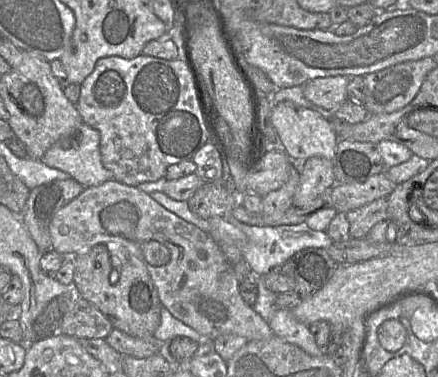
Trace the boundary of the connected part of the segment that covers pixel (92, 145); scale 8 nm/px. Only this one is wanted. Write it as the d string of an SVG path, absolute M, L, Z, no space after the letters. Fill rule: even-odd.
M84 122L74 133L52 145L40 161L51 168L68 173L84 188L96 187L113 180L113 174L104 167L101 160L100 133Z

